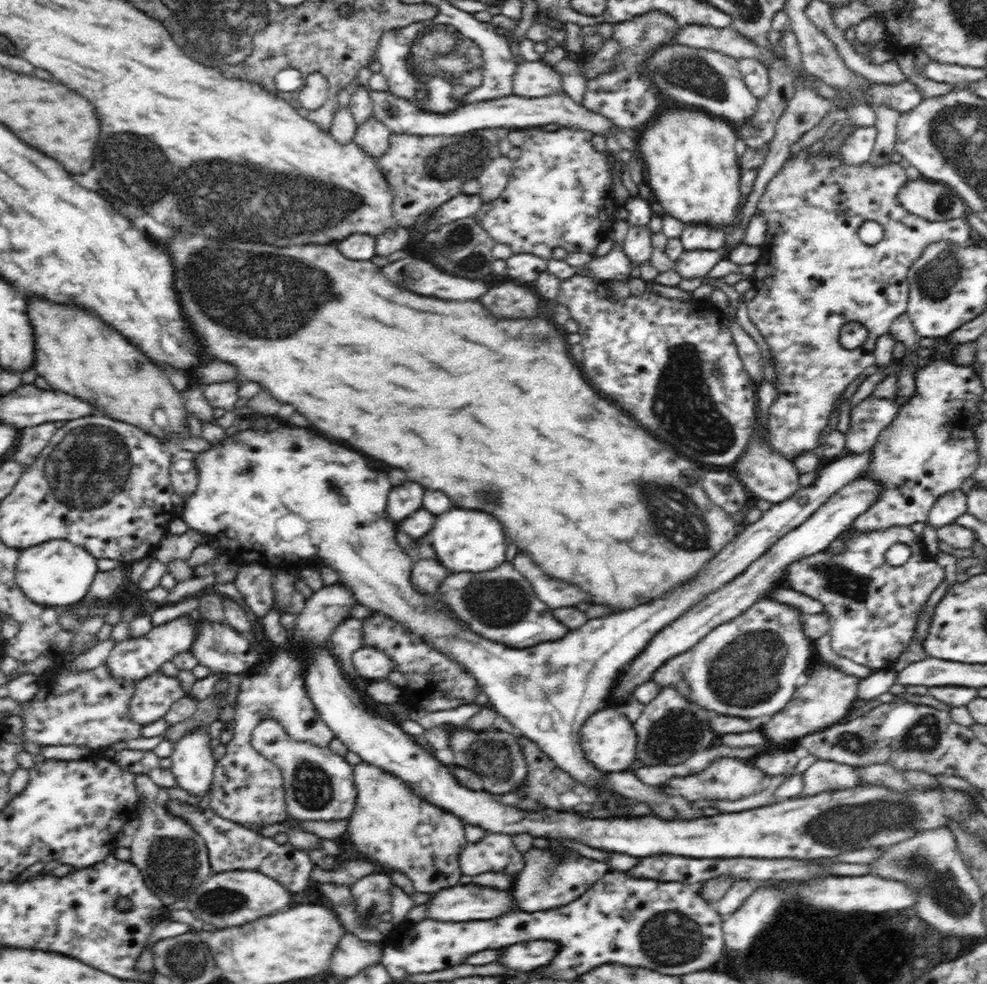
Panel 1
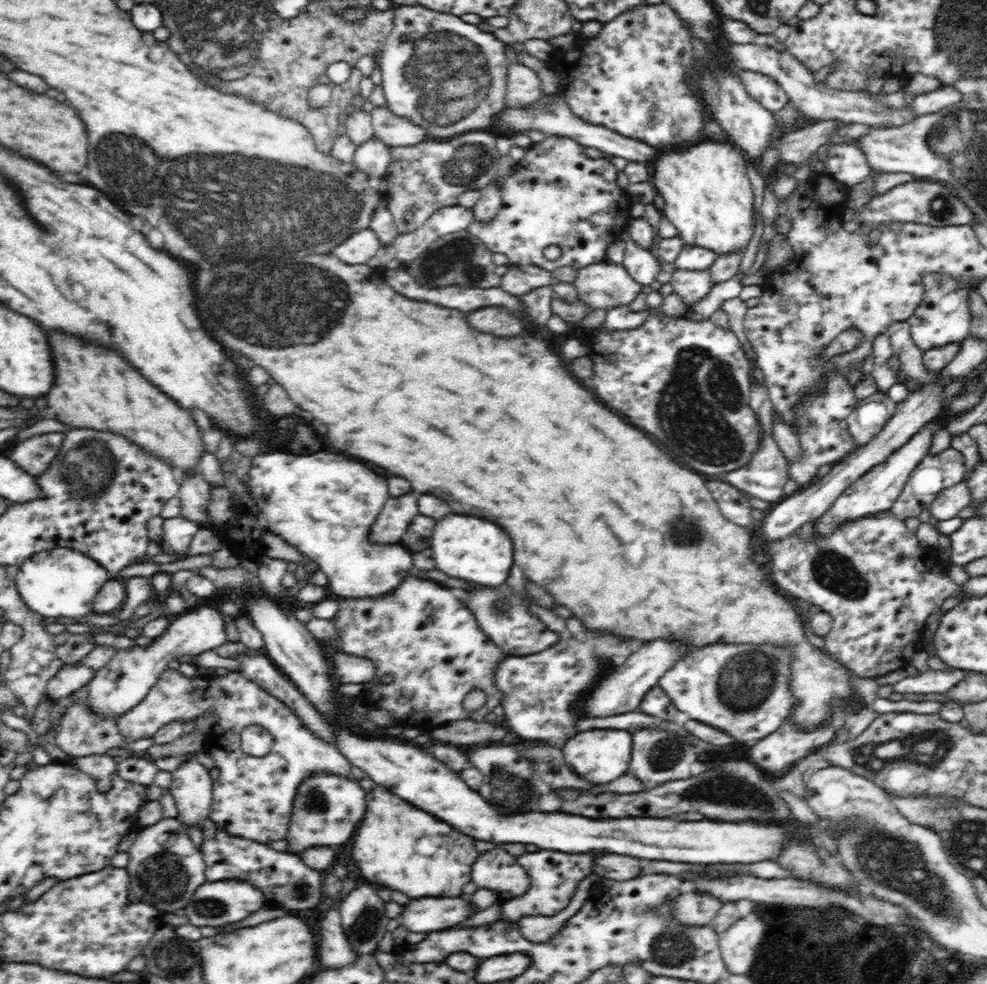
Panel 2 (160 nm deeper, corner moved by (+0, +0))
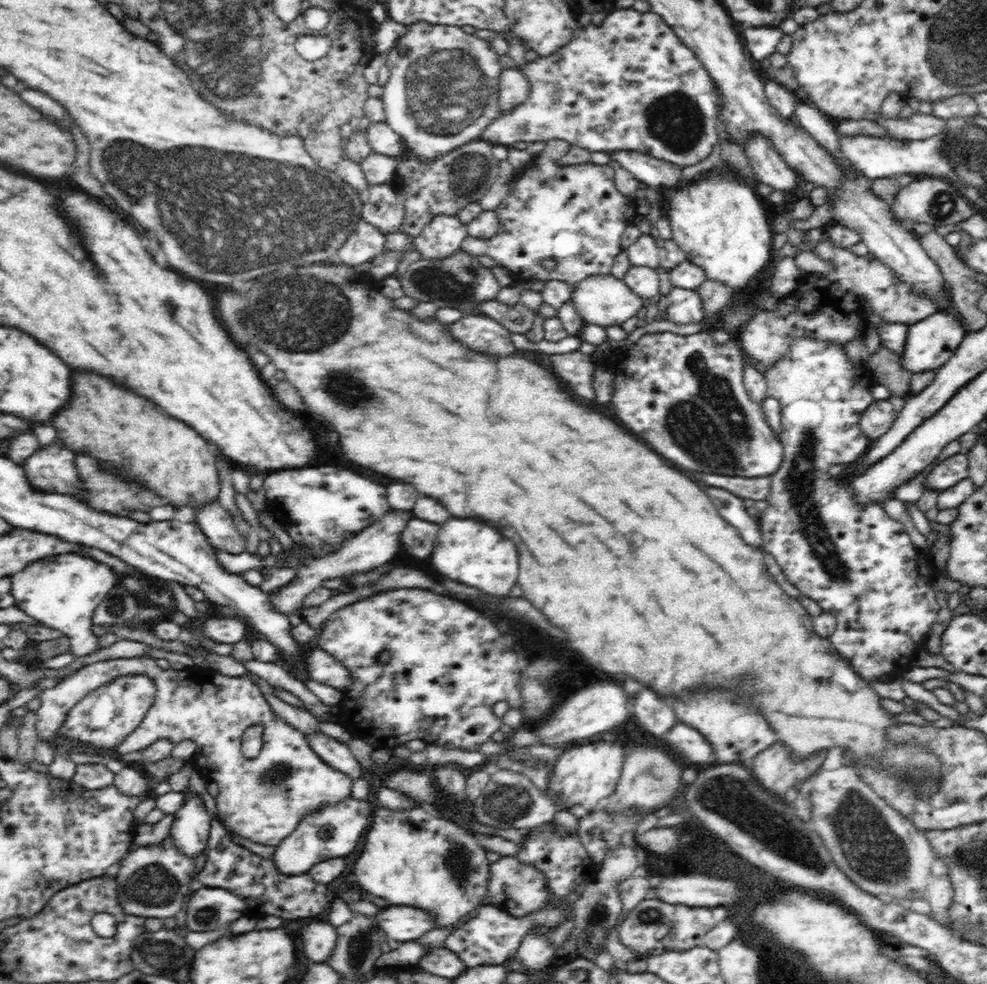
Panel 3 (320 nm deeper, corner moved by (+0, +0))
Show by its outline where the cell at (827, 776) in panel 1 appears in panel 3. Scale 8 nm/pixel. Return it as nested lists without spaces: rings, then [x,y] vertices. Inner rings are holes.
[[[842,766],[838,770],[822,770],[812,780],[812,790],[808,788],[808,791],[811,803],[811,829],[822,839],[832,855],[834,864],[854,881],[858,888],[874,896],[880,896],[882,902],[896,902],[904,908],[912,908],[914,900],[926,900],[932,916],[938,922],[942,922],[944,927],[956,932],[953,930],[953,924],[949,922],[949,910],[954,894],[953,884],[924,831],[918,830],[914,823],[902,816],[902,813],[888,806],[868,784],[862,782],[862,778],[850,766]]]

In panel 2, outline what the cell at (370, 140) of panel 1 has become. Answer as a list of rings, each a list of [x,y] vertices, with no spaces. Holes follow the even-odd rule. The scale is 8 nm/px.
[[[373,136],[364,145],[356,146],[353,164],[355,164],[370,180],[381,183],[390,166],[391,150],[380,139]]]

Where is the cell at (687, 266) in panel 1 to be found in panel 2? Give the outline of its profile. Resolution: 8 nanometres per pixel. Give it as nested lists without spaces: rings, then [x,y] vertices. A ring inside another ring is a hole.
[[[674,269],[669,283],[673,286],[673,292],[691,308],[700,302],[713,286],[712,275],[709,270],[680,270]]]

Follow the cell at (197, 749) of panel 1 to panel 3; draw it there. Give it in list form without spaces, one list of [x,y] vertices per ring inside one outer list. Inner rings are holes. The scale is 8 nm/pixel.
[[[186,790],[184,806],[175,812],[171,831],[176,848],[186,856],[196,858],[202,852],[206,853],[209,828],[212,817],[198,795]]]

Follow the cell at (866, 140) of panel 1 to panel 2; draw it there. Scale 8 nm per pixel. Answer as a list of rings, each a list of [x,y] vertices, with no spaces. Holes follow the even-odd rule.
[[[832,143],[828,146],[827,156],[824,172],[848,187],[860,184],[870,174],[871,168],[865,154],[855,146],[848,148],[846,145]]]

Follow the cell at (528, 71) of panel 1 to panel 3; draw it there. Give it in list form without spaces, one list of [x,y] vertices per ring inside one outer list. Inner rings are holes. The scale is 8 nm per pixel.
[[[518,67],[503,70],[499,77],[497,93],[501,111],[508,112],[528,98],[530,94],[528,79]]]

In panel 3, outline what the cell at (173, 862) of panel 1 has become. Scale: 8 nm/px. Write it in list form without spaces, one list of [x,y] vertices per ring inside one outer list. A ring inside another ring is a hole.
[[[169,834],[163,843],[159,845],[140,846],[138,849],[129,852],[122,860],[115,876],[117,881],[117,899],[122,910],[132,916],[144,918],[170,918],[182,908],[184,896],[191,890],[194,892],[198,883],[196,882],[196,863],[194,858],[182,854],[173,843],[174,839]]]

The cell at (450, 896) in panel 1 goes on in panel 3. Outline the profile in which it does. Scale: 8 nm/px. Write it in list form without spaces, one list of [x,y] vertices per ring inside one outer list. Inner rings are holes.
[[[390,905],[374,917],[383,935],[400,943],[419,939],[425,932],[437,928],[433,914],[413,906]]]

